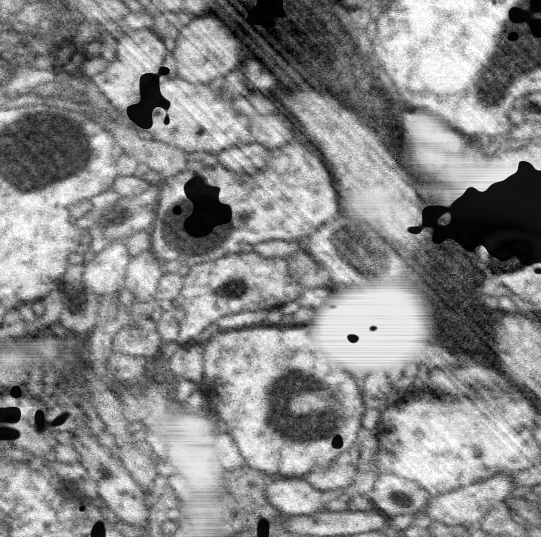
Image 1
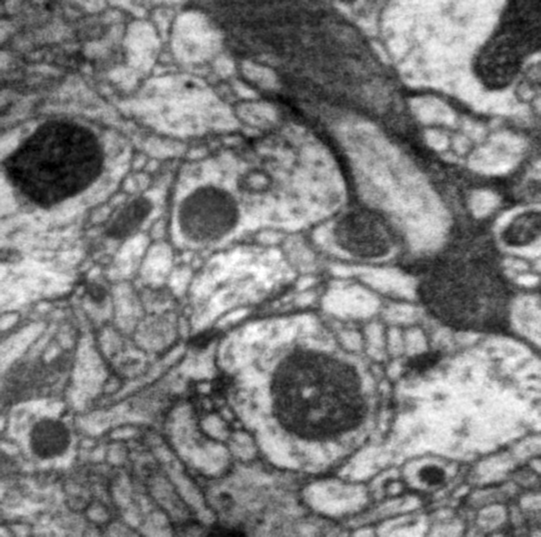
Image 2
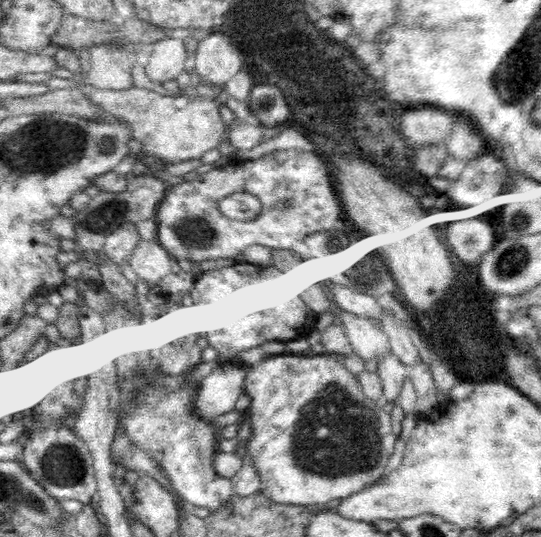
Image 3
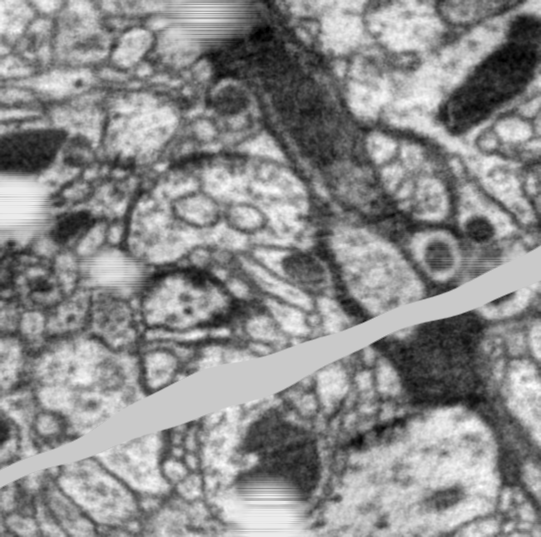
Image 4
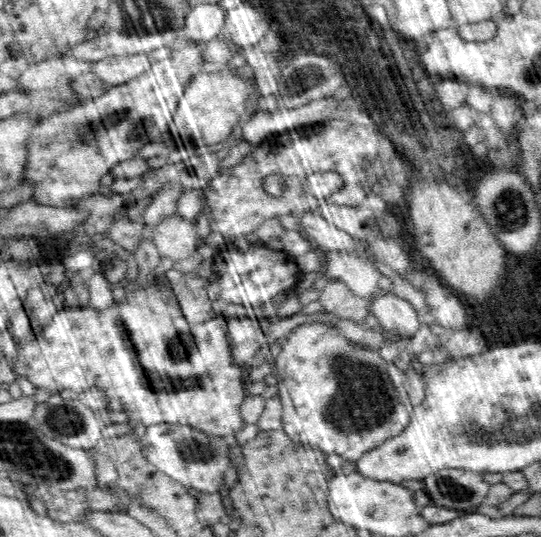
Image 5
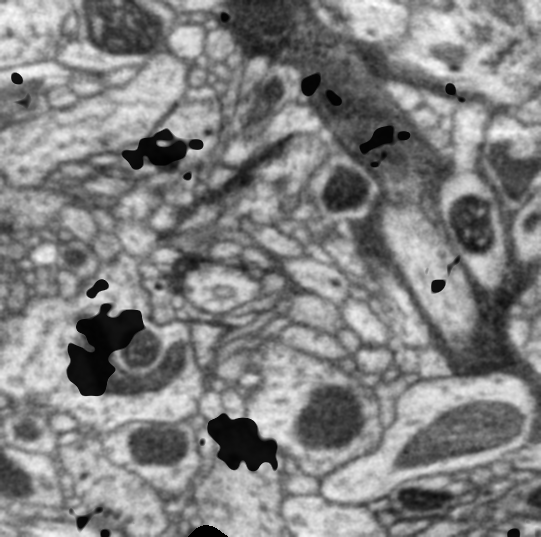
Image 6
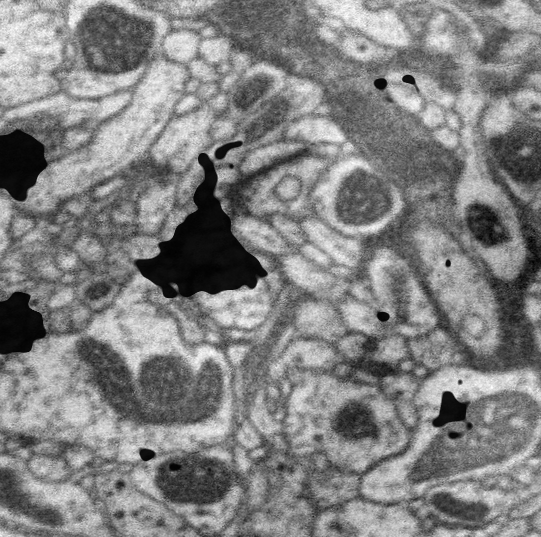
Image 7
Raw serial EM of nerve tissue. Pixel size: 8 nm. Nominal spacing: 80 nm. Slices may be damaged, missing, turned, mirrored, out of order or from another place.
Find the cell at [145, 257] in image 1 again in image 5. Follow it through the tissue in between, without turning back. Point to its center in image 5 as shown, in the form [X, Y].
[175, 238]

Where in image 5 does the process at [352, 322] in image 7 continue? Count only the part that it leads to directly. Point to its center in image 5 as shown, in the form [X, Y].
[397, 316]

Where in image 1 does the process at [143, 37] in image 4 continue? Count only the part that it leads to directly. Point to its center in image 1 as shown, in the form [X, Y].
[140, 57]

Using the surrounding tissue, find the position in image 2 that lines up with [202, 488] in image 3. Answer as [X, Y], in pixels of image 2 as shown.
[197, 446]

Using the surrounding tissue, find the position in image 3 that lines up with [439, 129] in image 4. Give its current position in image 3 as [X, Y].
[494, 96]

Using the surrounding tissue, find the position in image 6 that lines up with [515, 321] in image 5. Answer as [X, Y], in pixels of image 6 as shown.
[482, 351]

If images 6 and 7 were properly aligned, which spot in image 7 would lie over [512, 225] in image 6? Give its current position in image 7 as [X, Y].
[528, 223]

